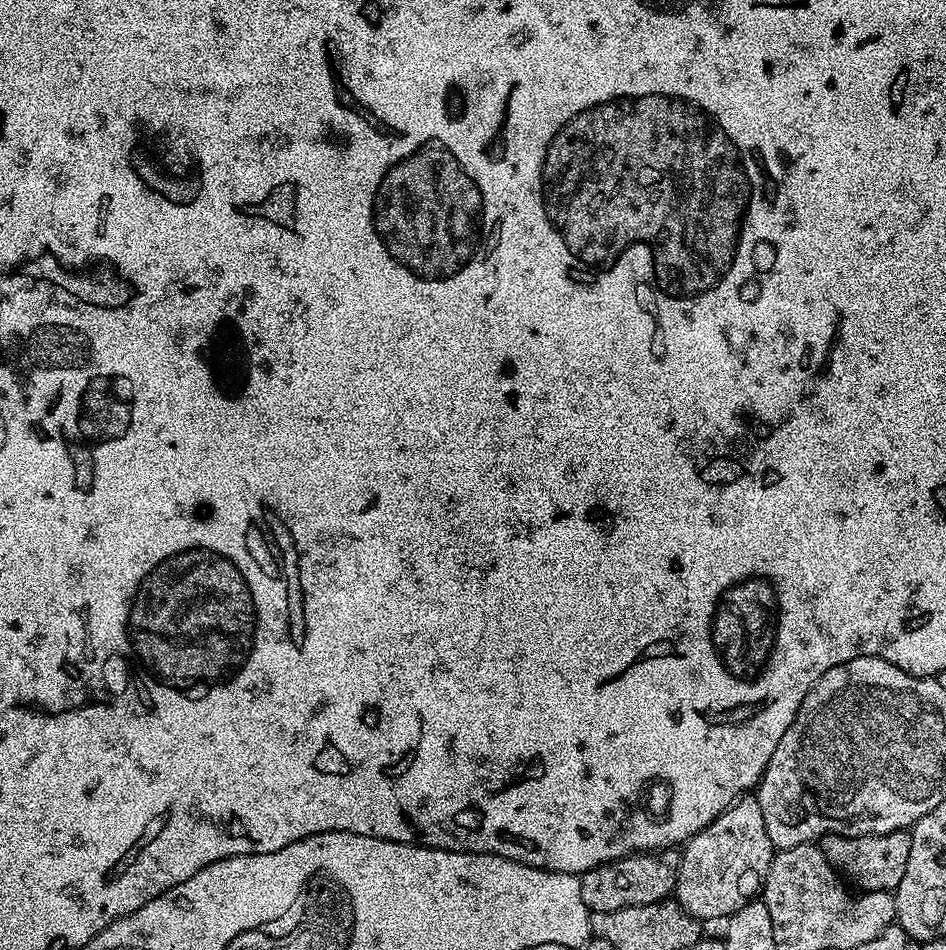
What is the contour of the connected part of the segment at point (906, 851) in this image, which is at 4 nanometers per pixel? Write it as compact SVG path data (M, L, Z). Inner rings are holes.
M908 830L891 832L881 836L830 834L820 837L818 847L822 850L830 867L860 892L895 893L898 882L902 882L902 874L906 874L906 862L910 858L911 841L912 834Z

